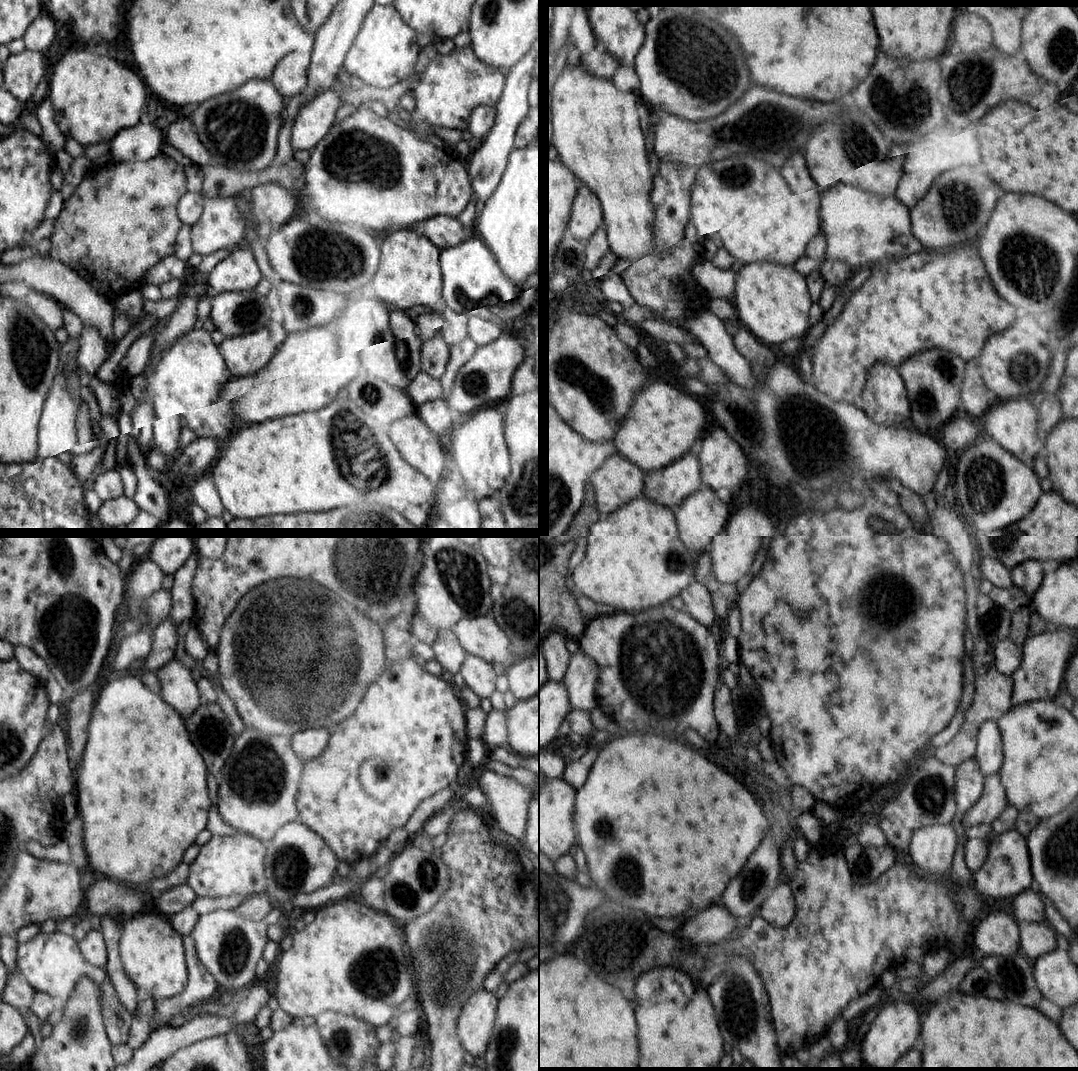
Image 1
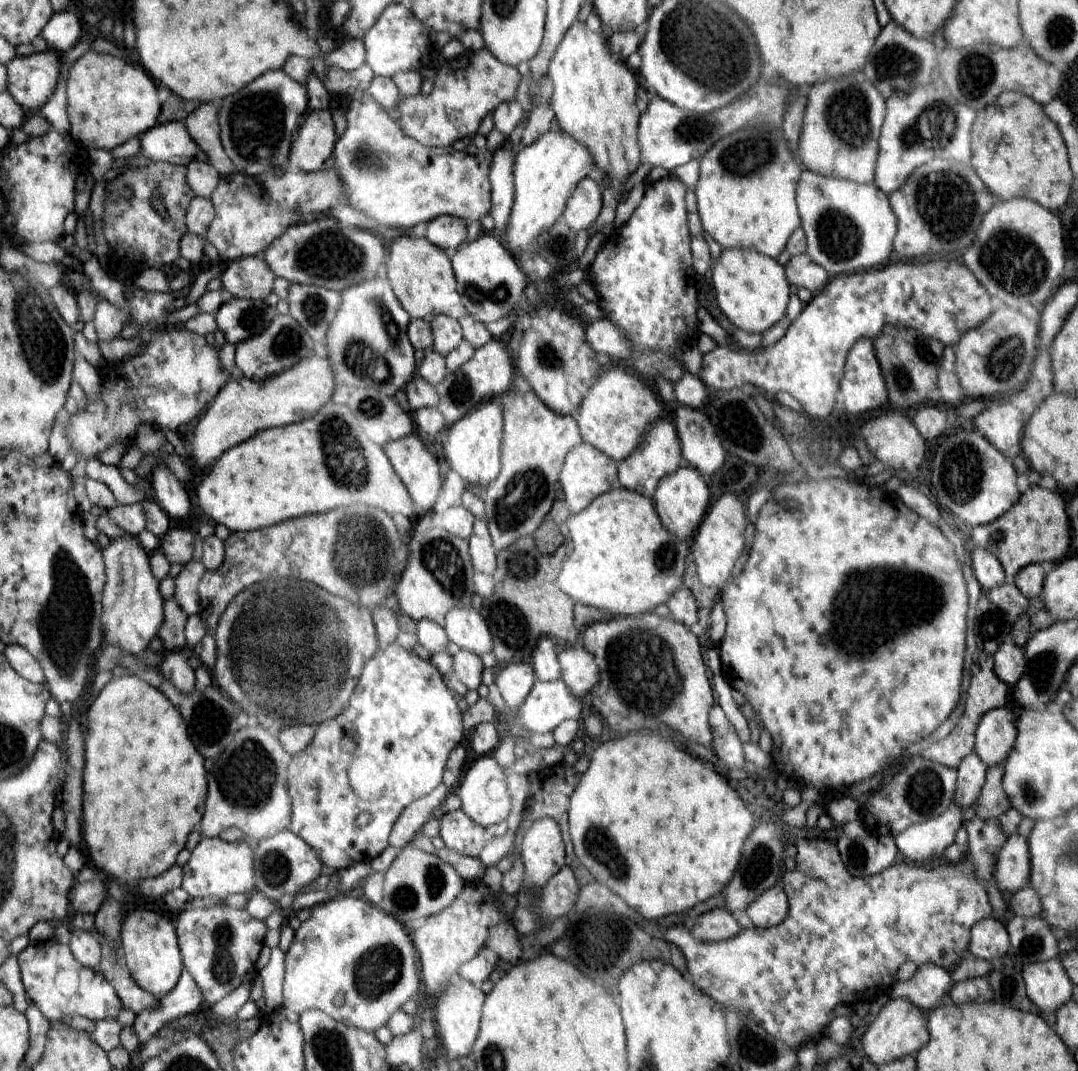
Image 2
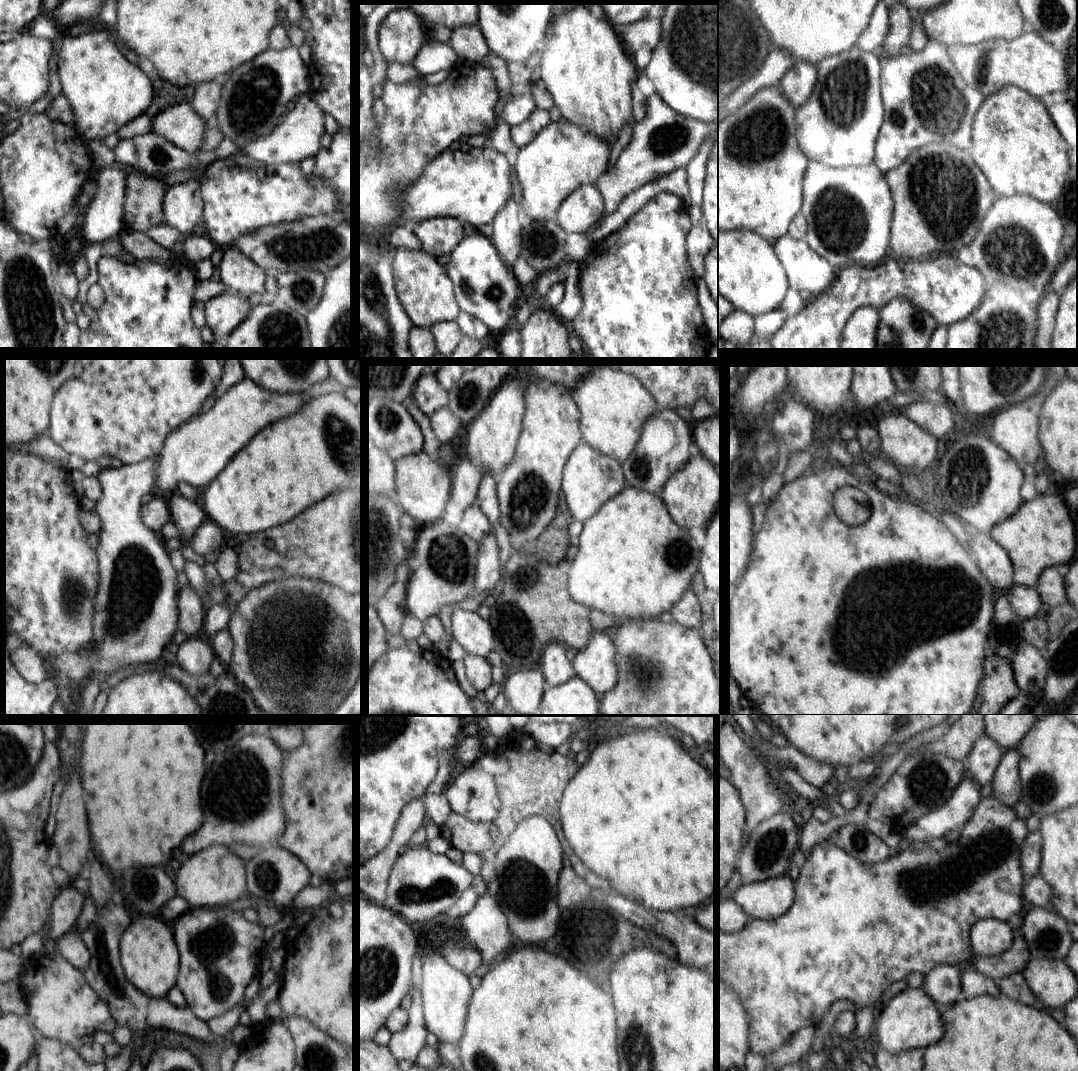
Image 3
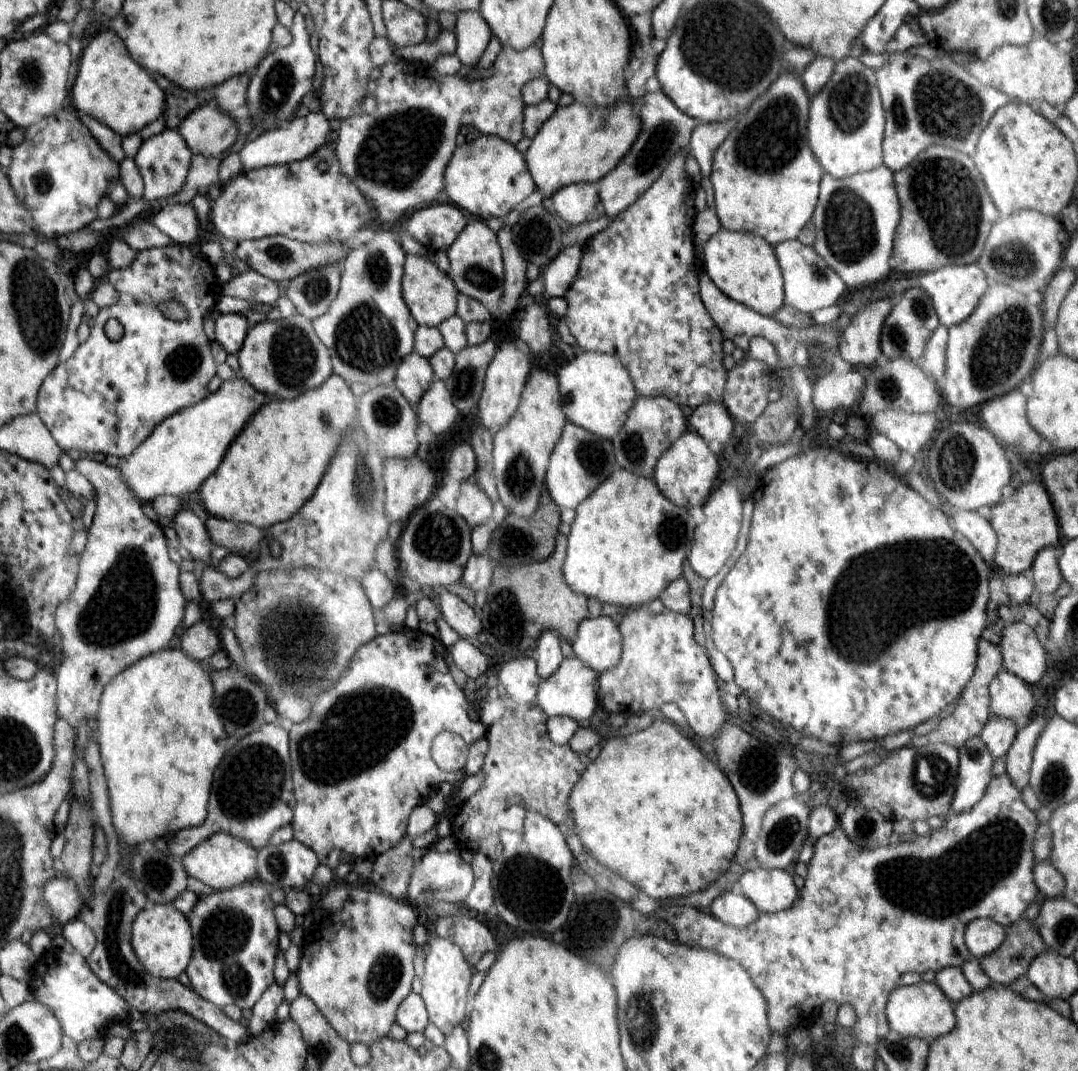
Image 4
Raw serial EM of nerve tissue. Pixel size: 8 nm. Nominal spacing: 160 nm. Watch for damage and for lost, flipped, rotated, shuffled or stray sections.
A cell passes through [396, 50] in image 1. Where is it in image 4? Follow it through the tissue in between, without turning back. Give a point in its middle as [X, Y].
[404, 27]

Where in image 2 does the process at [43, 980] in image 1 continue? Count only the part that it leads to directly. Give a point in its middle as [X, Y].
[54, 980]

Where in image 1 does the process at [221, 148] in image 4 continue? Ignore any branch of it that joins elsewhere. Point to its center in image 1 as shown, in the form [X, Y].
[144, 142]

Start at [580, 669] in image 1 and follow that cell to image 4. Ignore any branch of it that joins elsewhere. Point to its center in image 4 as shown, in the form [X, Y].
[599, 642]

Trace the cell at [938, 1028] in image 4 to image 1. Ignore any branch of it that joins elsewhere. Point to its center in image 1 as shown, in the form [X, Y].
[895, 1030]

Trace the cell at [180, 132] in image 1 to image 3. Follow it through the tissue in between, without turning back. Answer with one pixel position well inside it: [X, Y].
[208, 96]

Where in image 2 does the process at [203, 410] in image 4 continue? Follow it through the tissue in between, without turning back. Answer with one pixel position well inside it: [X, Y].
[245, 407]

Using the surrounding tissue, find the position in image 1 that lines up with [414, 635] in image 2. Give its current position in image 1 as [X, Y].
[422, 633]

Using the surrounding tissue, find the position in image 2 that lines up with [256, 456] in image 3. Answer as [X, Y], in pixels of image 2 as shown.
[251, 453]

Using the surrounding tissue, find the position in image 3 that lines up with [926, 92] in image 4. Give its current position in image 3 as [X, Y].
[923, 82]

